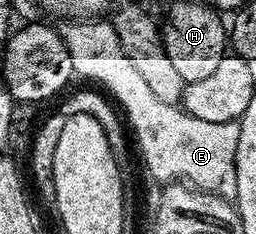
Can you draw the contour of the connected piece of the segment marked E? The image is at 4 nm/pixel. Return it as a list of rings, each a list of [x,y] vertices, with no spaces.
[[[66,20],[61,23],[60,33],[68,48],[68,56],[72,56],[74,74],[99,82],[94,84],[117,103],[132,131],[133,141],[136,146],[138,141],[142,149],[147,172],[159,184],[185,183],[195,190],[203,190],[229,200],[237,199],[236,148],[240,144],[238,122],[212,124],[209,120],[196,120],[196,116],[185,113],[181,105],[164,104],[164,100],[157,98],[152,88],[148,88],[140,72],[136,72],[132,60],[124,56],[116,28],[109,20]]]

